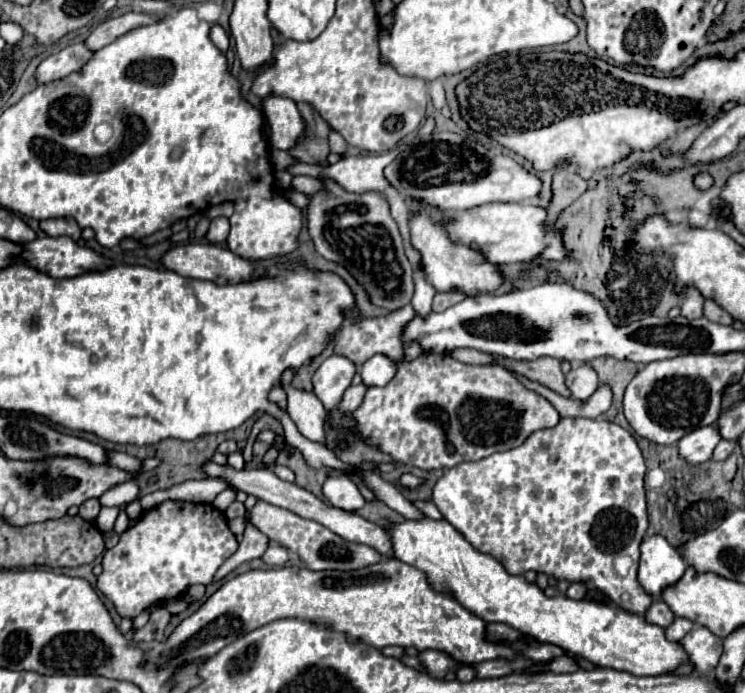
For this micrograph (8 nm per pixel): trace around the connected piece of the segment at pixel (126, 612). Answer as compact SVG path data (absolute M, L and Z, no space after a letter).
M167 500L157 508L145 510L133 528L127 528L119 544L105 552L103 572L97 578L97 588L109 596L121 616L137 616L153 602L163 602L181 596L193 584L209 584L219 566L237 550L235 534L227 526L227 518L213 504L191 504Z

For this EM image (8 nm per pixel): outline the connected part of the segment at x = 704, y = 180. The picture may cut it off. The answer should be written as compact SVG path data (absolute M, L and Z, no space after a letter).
M701 170L699 174L695 174L693 184L695 184L695 188L699 188L699 190L709 190L709 188L713 188L713 176L711 176L707 170Z

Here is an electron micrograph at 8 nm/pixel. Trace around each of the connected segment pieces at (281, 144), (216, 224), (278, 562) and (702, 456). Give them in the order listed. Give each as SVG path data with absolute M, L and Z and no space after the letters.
M267 96L261 100L263 112L269 122L269 142L271 148L291 150L297 146L297 140L305 134L305 120L297 110L297 104L287 98Z
M215 218L215 220L211 220L211 226L209 226L209 232L207 232L205 238L211 244L219 244L219 242L225 242L227 234L229 234L229 222L227 222L227 218Z
M275 544L275 546L269 546L269 548L265 550L265 554L263 554L261 560L263 560L267 566L277 568L277 566L285 566L285 564L287 564L289 554L287 554L287 548L285 548L285 546Z
M703 426L703 428L697 428L695 432L689 432L687 436L683 436L677 442L677 446L679 446L679 454L689 464L701 464L711 458L719 440L721 440L721 436L715 426Z

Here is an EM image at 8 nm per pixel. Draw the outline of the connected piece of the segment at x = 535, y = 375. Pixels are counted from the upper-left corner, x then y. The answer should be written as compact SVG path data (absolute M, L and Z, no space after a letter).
M539 358L539 360L533 360L533 362L503 360L503 366L527 376L529 380L541 382L543 386L551 388L553 392L557 392L557 394L561 394L565 398L571 398L571 390L567 388L565 372L561 370L559 360L551 360L551 358Z

